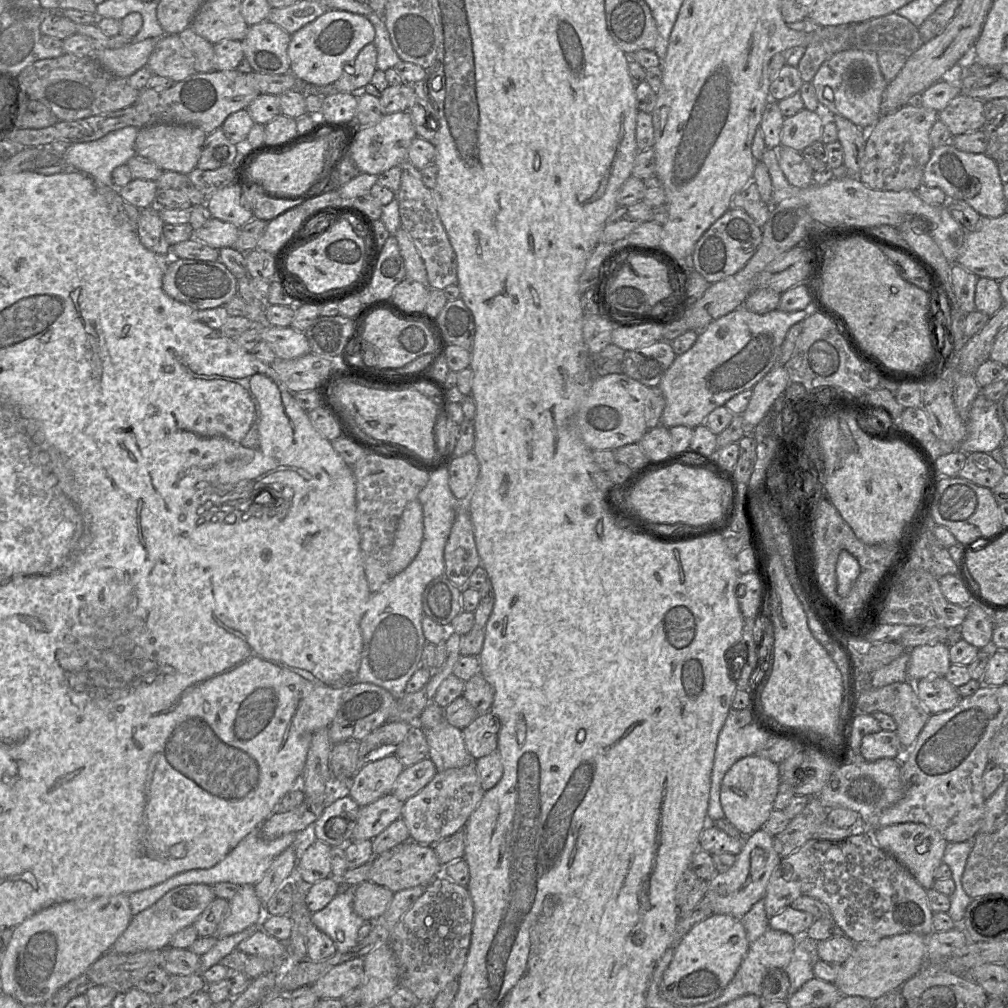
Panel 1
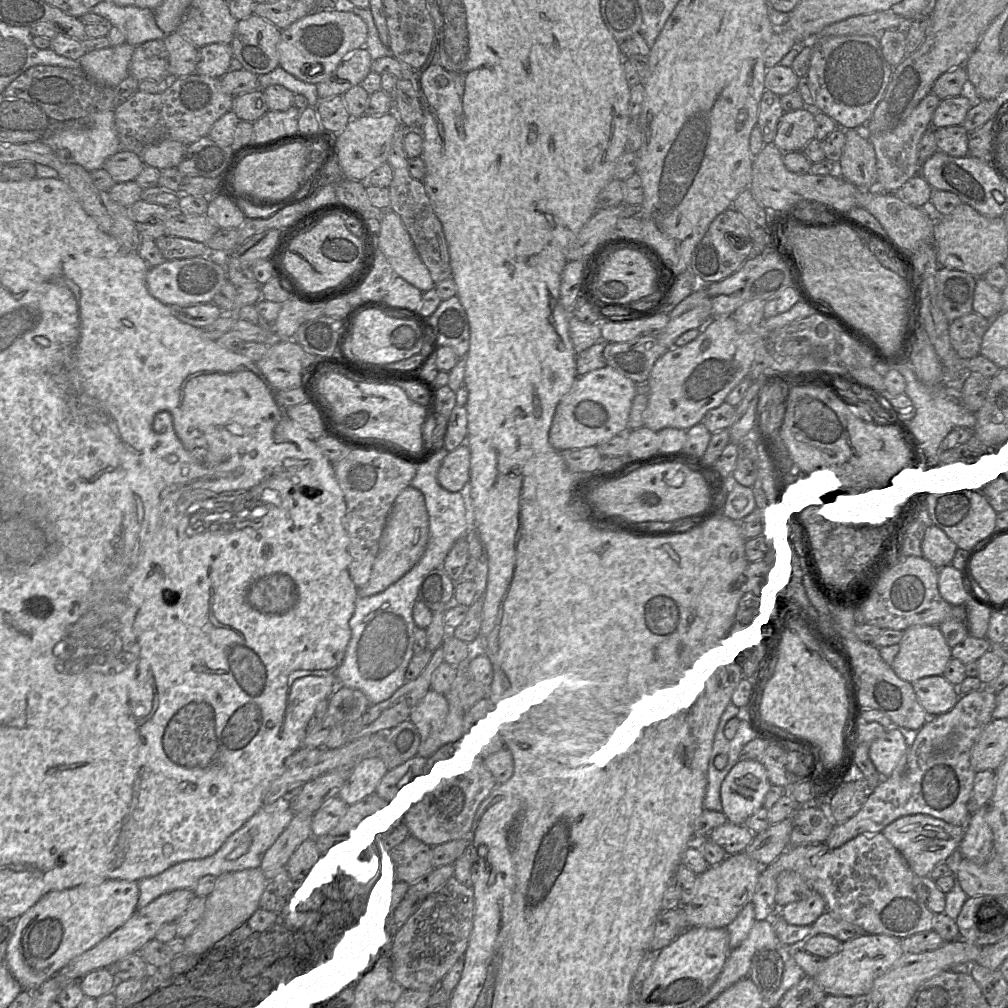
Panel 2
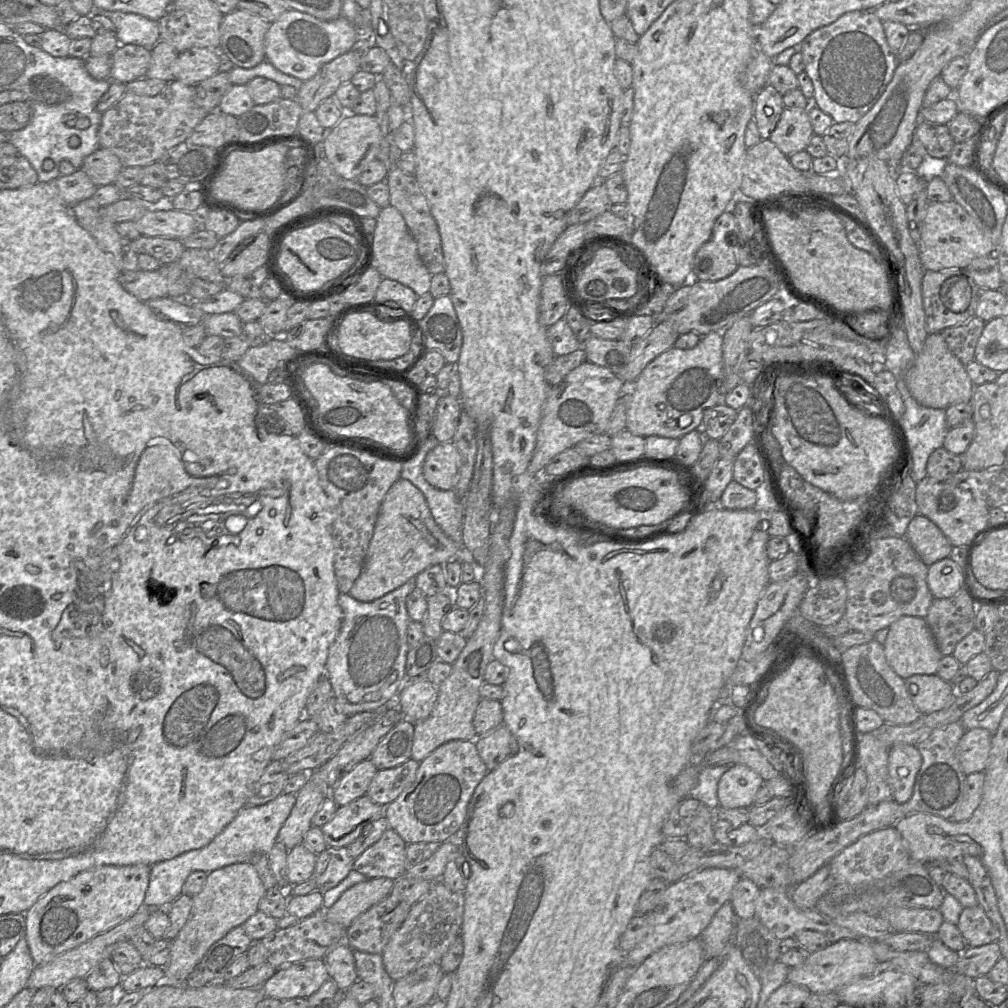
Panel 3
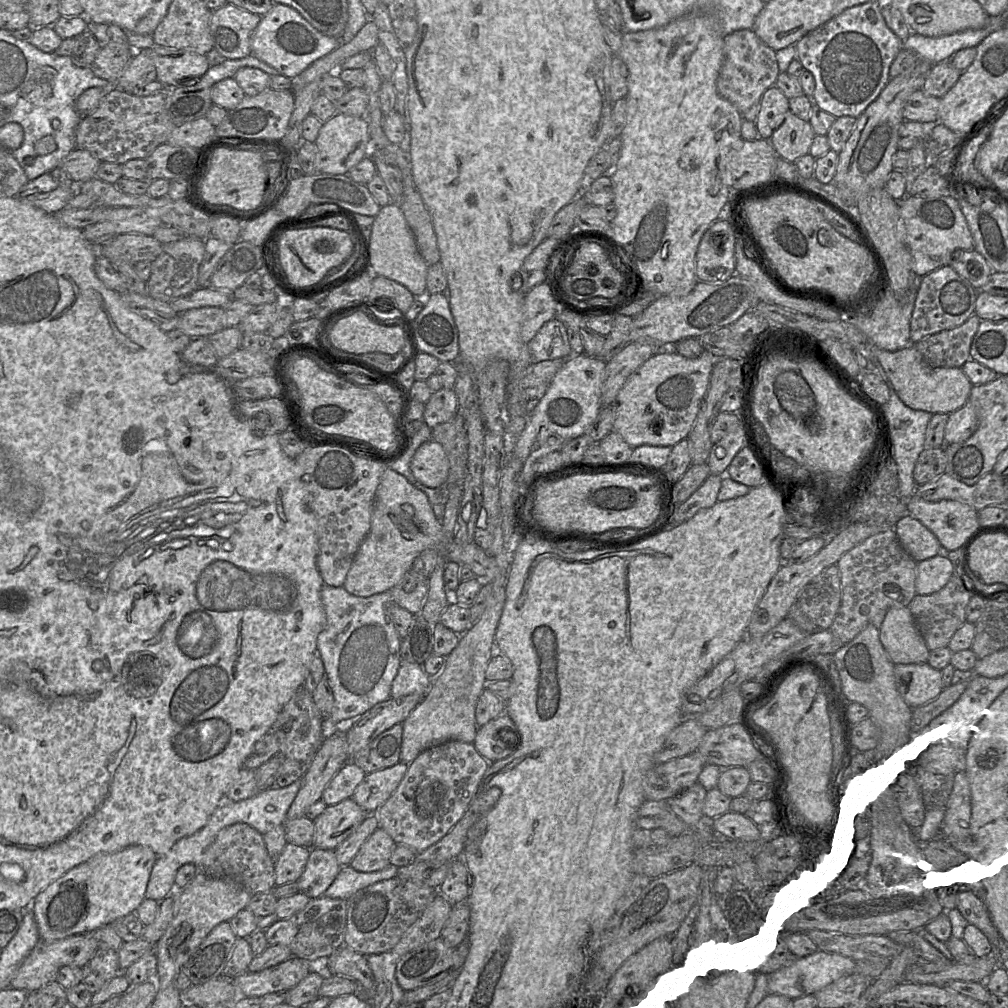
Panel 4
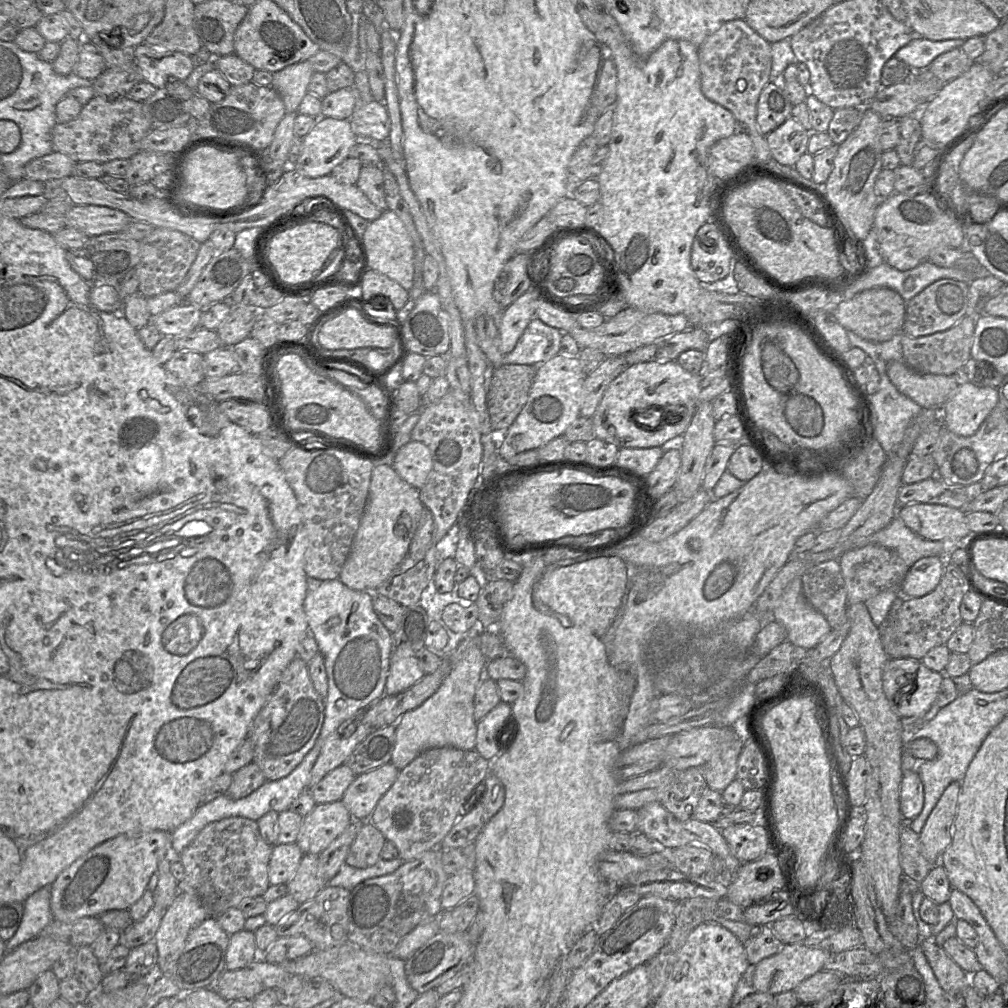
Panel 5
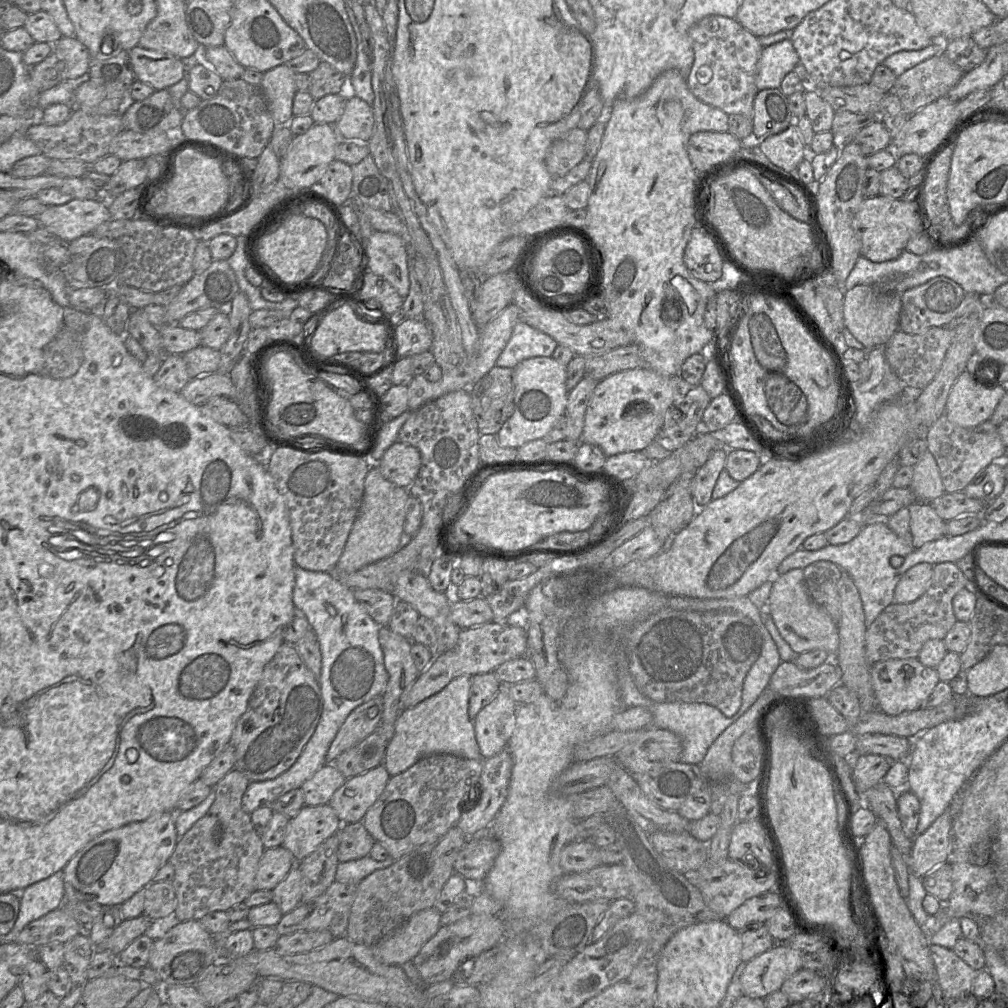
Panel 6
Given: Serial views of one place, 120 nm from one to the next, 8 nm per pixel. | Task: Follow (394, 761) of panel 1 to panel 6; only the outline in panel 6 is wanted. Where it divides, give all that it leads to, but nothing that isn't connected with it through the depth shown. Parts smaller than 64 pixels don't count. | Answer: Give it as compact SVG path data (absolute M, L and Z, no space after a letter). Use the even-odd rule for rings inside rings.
M333 764L323 765L312 778L301 786L305 805L328 804L334 792L344 784L346 779Z

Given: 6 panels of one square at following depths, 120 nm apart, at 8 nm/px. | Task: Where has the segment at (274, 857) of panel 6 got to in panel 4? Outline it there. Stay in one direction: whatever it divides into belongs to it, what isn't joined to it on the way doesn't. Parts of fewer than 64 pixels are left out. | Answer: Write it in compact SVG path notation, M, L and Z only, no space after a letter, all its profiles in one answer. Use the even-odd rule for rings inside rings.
M287 843L275 862L275 884L281 886L296 882L303 874L311 848Z

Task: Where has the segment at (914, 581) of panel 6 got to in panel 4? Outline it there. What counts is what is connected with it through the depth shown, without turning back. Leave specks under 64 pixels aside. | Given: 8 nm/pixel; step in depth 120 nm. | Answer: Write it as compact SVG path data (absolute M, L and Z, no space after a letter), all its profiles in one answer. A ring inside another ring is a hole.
M936 555L917 562L915 589L919 595L933 594L942 589L954 573L948 557Z

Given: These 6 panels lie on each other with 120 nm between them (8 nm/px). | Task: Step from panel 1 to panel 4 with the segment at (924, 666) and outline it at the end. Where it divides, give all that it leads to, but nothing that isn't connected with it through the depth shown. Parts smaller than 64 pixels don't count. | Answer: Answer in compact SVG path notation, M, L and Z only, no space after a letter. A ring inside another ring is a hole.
M908 607L888 609L879 631L880 641L894 665L928 663L931 651Z

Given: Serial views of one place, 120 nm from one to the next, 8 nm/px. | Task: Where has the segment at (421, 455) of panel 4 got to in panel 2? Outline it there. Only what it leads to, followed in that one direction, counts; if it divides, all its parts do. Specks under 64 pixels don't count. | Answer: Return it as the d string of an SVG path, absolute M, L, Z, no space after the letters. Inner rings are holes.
M466 443L449 452L437 473L439 484L449 492L461 492L470 480L471 453Z

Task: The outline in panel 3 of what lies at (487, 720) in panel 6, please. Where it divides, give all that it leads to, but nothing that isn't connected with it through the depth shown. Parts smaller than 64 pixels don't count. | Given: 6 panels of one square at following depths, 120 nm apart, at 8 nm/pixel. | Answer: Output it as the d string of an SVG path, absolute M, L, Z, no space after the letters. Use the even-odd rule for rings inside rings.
M502 723L497 728L475 739L478 754L491 771L518 751L518 743L511 731Z

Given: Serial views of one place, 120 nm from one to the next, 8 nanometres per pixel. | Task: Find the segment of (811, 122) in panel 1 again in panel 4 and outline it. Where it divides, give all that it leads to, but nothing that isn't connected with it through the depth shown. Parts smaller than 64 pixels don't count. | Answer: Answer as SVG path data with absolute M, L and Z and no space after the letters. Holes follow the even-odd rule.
M787 111L769 140L779 157L795 162L799 157L809 154L814 137L809 121Z

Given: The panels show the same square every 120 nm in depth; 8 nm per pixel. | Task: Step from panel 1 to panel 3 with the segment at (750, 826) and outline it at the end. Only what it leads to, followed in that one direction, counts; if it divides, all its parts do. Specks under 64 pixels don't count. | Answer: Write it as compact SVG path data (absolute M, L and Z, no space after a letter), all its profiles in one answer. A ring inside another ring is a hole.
M734 763L718 782L718 799L723 808L749 808L765 780L754 770Z

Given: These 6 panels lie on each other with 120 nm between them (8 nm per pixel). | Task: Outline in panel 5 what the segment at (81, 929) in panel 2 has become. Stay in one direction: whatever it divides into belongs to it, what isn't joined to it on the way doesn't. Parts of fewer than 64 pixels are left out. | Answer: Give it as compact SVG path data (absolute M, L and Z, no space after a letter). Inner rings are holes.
M165 831L122 834L94 847L51 884L53 919L69 923L83 917L98 917L109 910L128 910L142 897L159 862L170 853L171 833Z

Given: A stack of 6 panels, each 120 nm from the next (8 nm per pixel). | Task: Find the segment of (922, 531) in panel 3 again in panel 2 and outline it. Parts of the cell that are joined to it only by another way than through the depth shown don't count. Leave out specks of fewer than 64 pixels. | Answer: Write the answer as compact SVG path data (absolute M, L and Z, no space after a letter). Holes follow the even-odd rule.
M935 523L926 528L922 539L922 556L937 569L951 564L956 549L954 541Z

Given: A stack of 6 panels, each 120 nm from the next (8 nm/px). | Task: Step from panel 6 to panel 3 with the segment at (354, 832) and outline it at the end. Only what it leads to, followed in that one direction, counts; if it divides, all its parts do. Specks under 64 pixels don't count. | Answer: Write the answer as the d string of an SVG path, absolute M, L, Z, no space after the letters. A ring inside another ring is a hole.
M389 828L376 843L354 859L353 870L367 879L383 877L396 880L407 871L406 846L403 839Z

